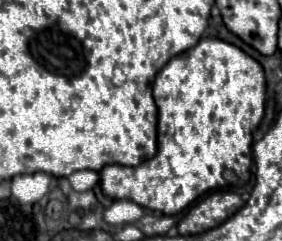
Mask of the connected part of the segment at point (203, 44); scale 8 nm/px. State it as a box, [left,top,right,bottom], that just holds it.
[100,38,266,216]

